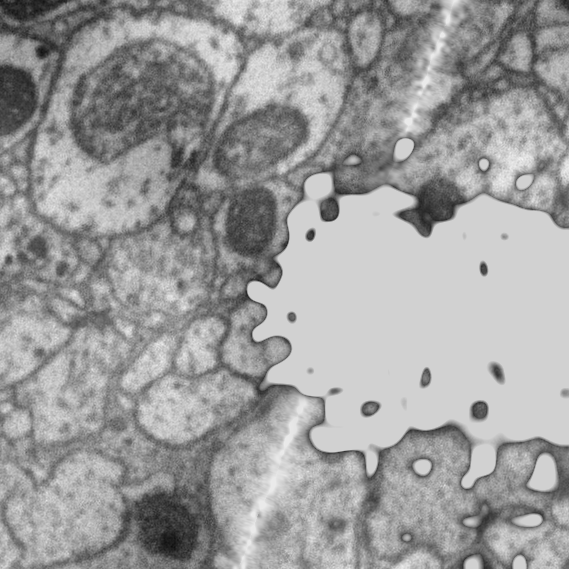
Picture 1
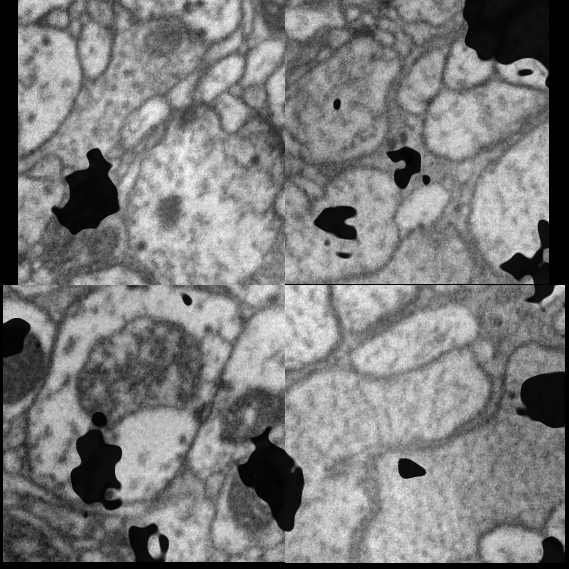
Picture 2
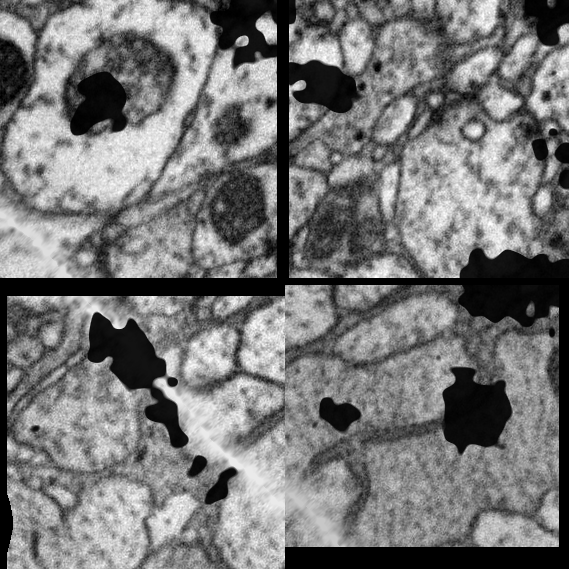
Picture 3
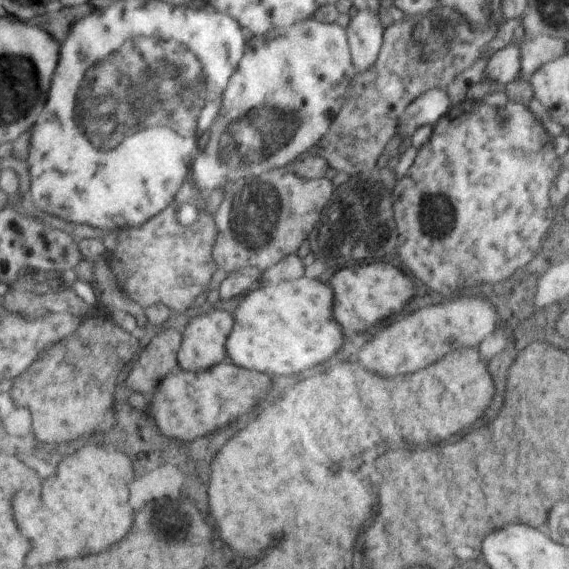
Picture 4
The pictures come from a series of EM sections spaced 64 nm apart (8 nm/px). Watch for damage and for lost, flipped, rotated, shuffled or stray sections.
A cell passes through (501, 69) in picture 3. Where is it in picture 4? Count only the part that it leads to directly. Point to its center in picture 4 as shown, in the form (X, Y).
(534, 54)

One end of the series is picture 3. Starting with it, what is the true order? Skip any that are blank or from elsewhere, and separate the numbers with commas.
3, 2, 4, 1

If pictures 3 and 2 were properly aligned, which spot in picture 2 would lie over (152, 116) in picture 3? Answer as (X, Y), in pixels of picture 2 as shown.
(168, 406)

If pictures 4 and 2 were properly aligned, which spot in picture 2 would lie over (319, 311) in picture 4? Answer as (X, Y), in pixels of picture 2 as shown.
(314, 304)

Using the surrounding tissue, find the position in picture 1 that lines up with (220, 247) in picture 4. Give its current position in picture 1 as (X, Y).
(216, 257)

